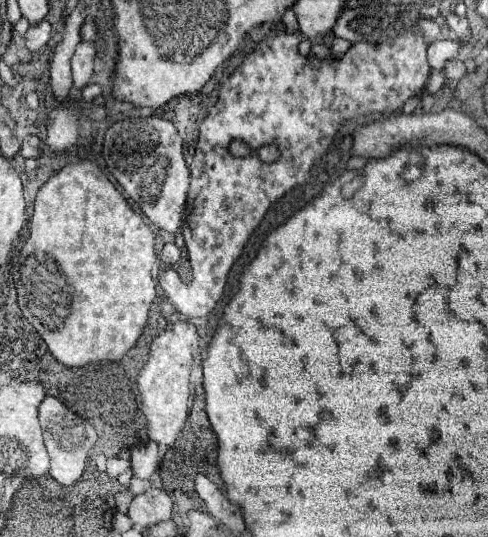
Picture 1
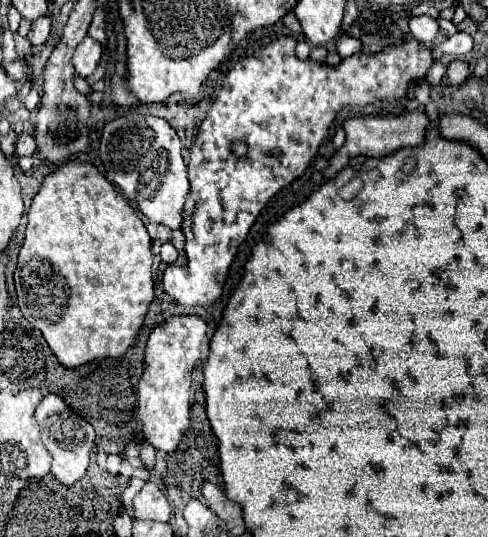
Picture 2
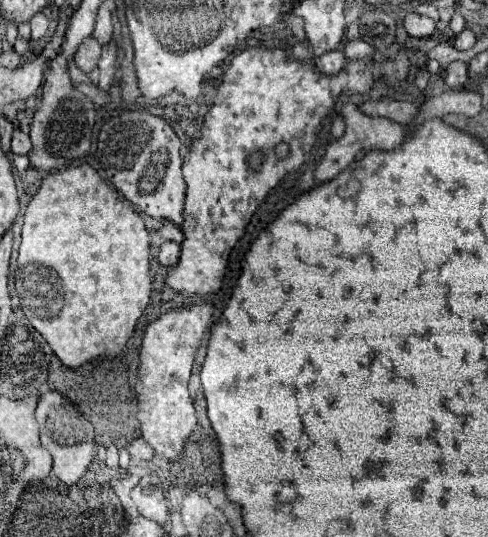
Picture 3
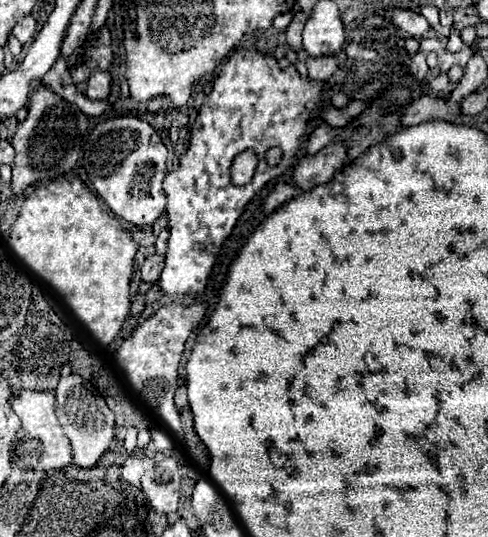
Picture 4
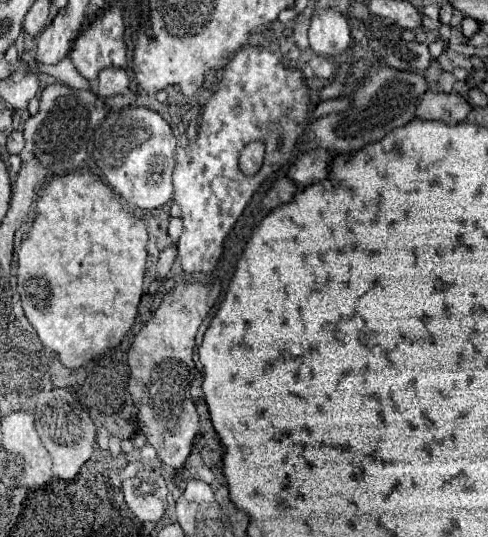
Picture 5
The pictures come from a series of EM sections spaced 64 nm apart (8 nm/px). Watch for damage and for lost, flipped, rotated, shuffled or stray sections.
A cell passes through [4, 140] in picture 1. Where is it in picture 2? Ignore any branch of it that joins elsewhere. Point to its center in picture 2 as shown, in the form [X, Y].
[7, 136]

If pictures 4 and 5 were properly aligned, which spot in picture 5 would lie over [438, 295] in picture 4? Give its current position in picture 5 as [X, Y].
[447, 289]

